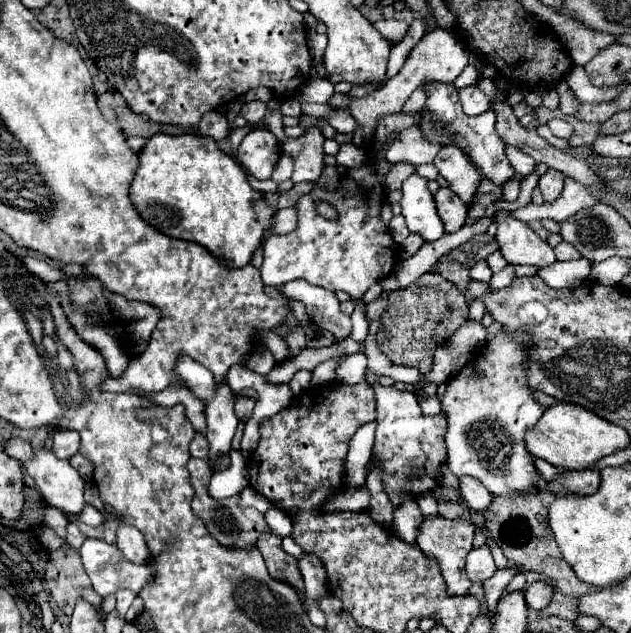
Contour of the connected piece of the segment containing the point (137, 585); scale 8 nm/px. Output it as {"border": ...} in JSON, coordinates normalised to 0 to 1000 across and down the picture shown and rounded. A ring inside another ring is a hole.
{"border":[[[138,848],[125,874],[147,930],[160,943],[182,940],[189,930],[220,937],[223,927],[239,918],[239,905],[230,893],[201,886],[182,861],[173,861],[163,852]]]}

